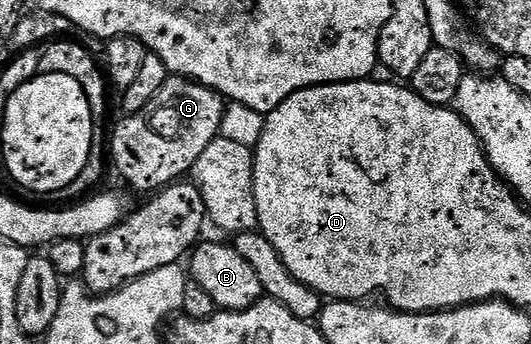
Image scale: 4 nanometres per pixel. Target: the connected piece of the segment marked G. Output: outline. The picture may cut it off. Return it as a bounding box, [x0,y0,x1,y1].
[109,75,224,194]

